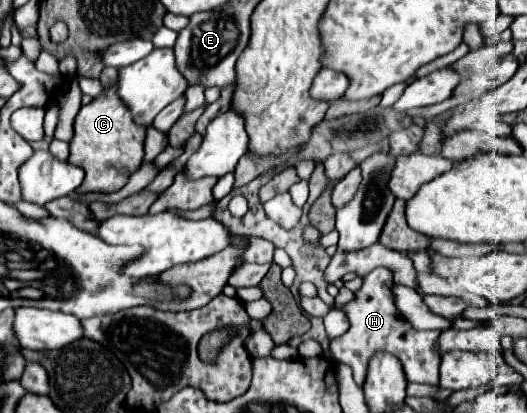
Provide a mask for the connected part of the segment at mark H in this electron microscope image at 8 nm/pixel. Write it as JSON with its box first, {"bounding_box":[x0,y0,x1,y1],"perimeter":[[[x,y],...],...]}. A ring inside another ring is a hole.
{"bounding_box":[329,267,439,387],"perimeter":[[[377,267],[363,277],[363,287],[355,293],[355,299],[341,307],[349,317],[349,331],[337,339],[331,339],[329,351],[337,363],[345,363],[353,369],[353,379],[361,387],[365,383],[367,365],[377,351],[395,355],[405,371],[407,381],[437,385],[439,353],[437,353],[437,331],[415,331],[407,319],[403,319],[393,299],[393,273],[387,267]]]}

